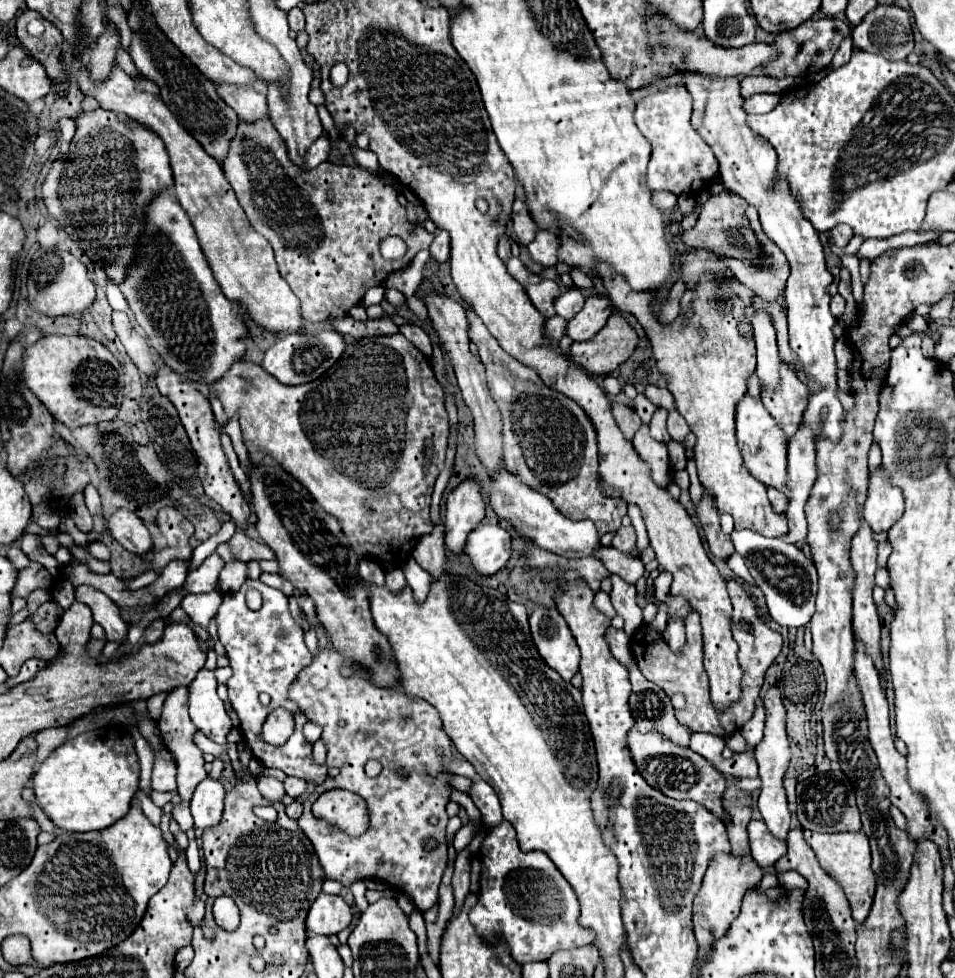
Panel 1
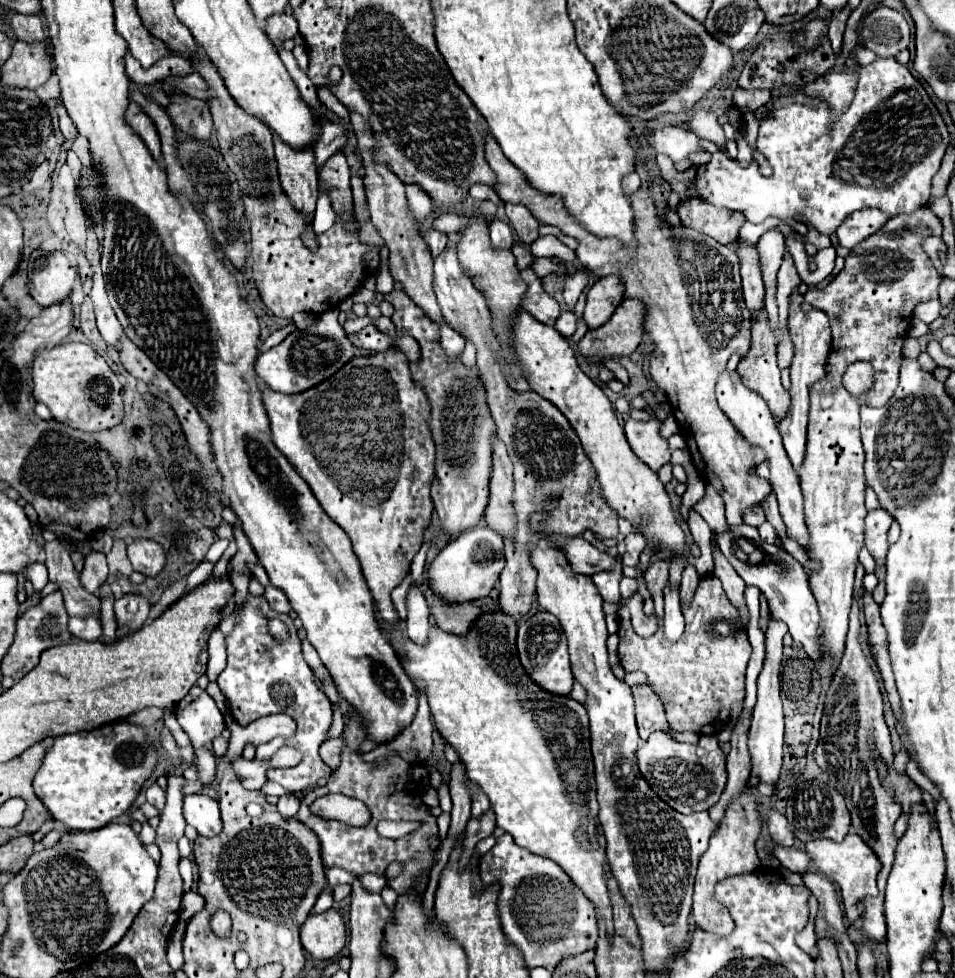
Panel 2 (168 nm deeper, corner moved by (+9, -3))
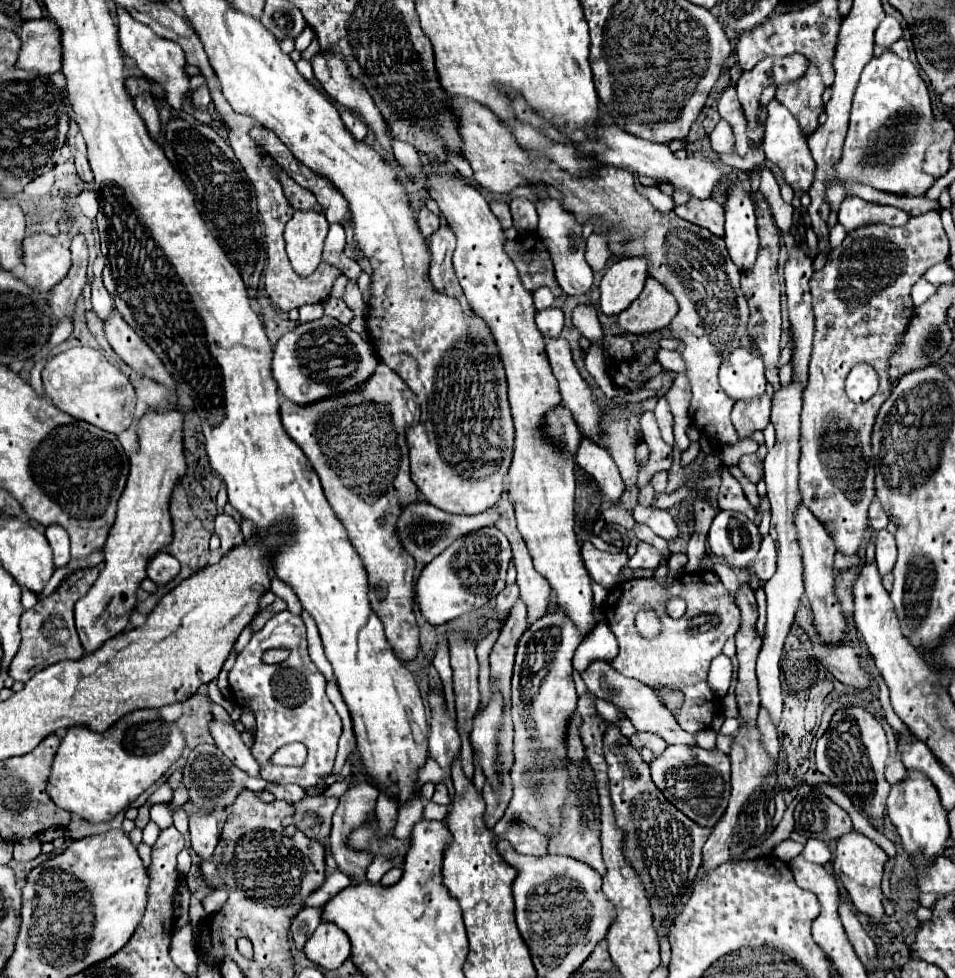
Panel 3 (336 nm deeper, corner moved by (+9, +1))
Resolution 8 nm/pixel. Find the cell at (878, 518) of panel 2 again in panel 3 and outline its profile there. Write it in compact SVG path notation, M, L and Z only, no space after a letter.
M879 530L875 536L875 560L877 560L877 568L881 574L887 574L893 570L895 558L897 558L897 548L895 548L895 538L893 534L889 534L887 530Z

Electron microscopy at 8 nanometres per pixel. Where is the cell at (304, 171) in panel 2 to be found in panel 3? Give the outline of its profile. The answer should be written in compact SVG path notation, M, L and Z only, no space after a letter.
M295 210L285 226L285 246L297 274L309 276L321 262L323 242L329 230L325 214L315 210Z

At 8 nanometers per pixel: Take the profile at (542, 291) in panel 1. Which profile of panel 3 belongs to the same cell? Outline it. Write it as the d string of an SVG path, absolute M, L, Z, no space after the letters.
M545 308L535 314L535 324L543 336L559 336L563 328L563 312L559 308Z

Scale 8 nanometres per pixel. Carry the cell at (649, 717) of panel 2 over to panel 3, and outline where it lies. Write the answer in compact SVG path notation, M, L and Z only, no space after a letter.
M603 660L593 661L587 668L587 672L582 674L587 688L591 694L599 696L599 698L605 698L605 690L601 690L599 686L599 678L601 676L607 676L609 680L609 686L613 686L617 692L619 692L619 704L623 706L627 718L631 720L631 724L639 730L639 732L651 732L651 734L657 734L661 736L667 744L684 744L689 746L695 746L695 740L693 740L693 735L684 731L677 720L671 716L671 712L665 708L665 704L661 704L661 700L657 698L657 694L653 692L653 688L649 688L647 684L641 684L639 680L633 680L633 678L627 678L623 674L619 674L609 662L603 662Z

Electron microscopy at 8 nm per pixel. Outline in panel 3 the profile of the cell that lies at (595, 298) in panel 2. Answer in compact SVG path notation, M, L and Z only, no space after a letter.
M623 258L605 270L599 284L599 310L605 316L615 316L623 312L631 300L637 298L645 284L645 260Z

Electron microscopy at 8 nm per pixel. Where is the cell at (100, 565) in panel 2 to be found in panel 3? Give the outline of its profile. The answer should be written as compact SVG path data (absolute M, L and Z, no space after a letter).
M89 566L89 568L81 568L77 572L73 572L69 578L65 578L61 582L61 586L47 596L45 600L37 602L33 608L25 610L21 614L21 646L19 652L15 654L11 666L9 666L9 676L13 680L21 680L27 682L37 668L45 668L49 664L55 664L57 660L77 660L85 654L77 630L75 630L75 622L73 622L73 606L79 598L83 598L87 594L87 590L95 584L99 576L99 568L97 566Z

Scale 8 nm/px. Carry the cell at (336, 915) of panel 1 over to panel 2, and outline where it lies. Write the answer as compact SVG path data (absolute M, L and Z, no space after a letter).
M331 908L323 914L309 916L301 926L301 944L317 960L333 960L347 944L343 918Z

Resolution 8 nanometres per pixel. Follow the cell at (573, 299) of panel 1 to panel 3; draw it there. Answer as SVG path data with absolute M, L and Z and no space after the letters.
M543 196L541 202L537 204L537 212L539 212L537 234L551 254L551 260L555 266L555 278L557 278L559 286L569 296L587 294L591 284L593 284L593 270L585 262L585 256L583 256L585 254L585 242L581 238L581 226L573 220L573 216L569 216L569 212L565 212L561 208L561 204L557 204L557 200L551 200L547 196Z

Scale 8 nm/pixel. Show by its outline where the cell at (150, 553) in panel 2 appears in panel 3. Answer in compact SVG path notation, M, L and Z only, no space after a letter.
M157 552L149 562L147 562L147 576L155 584L167 584L171 582L179 572L179 562L167 552Z

